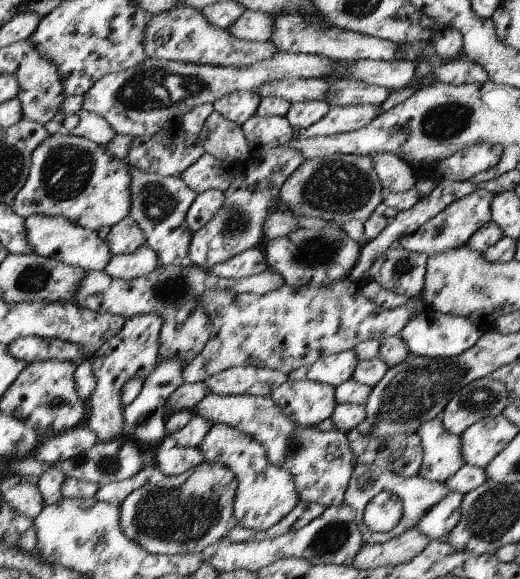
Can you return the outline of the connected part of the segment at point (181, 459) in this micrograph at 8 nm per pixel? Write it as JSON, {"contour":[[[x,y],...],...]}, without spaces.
{"contour":[[[177,446],[153,455],[153,465],[163,476],[177,476],[204,462],[203,453],[198,448]]]}

